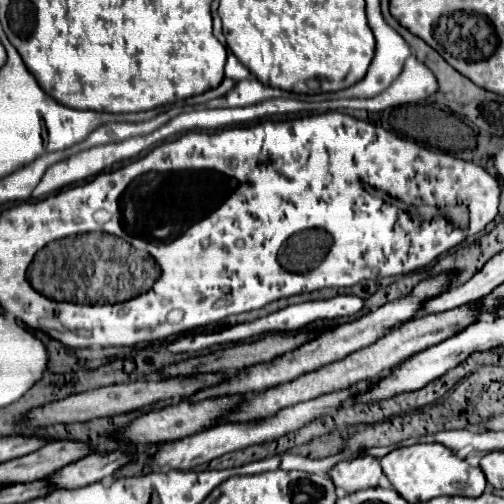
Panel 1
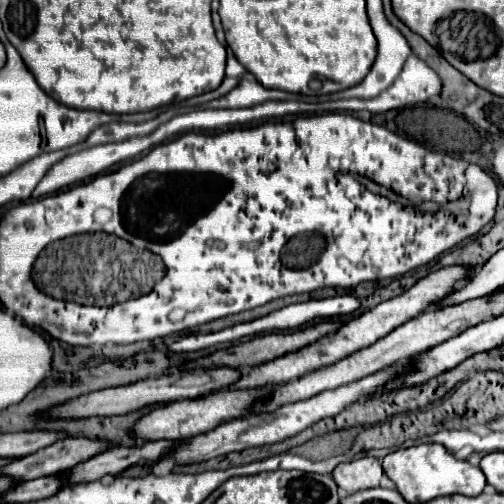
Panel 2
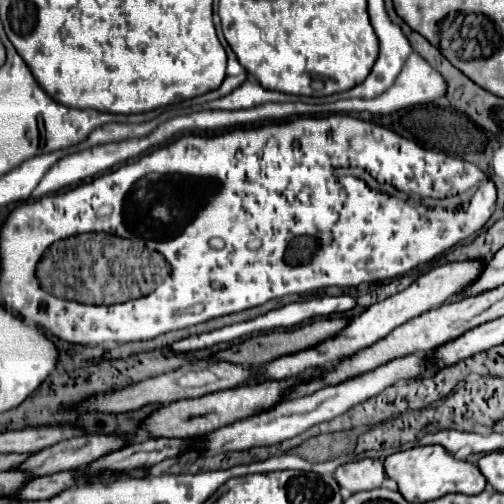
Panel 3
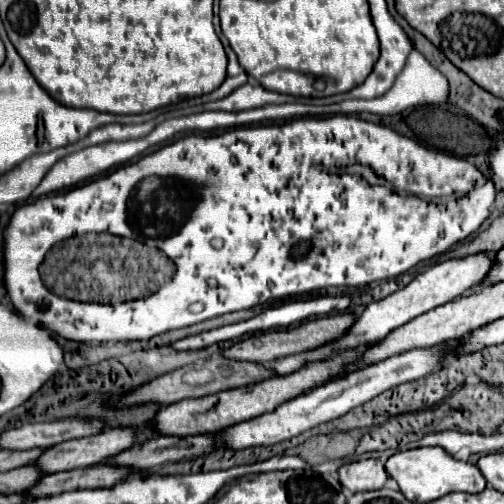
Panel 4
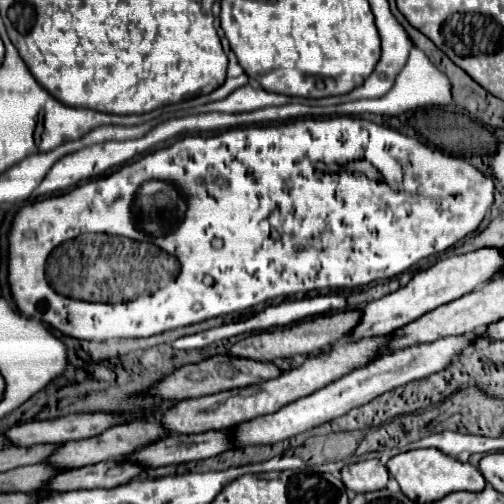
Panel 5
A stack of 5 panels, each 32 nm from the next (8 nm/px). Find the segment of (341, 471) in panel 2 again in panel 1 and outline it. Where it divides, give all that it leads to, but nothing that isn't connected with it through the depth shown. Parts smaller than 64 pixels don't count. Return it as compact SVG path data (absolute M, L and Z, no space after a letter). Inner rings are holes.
M360 456L348 462L340 462L330 470L330 478L336 484L338 498L343 498L356 490L378 486L380 476L380 460L372 456Z

